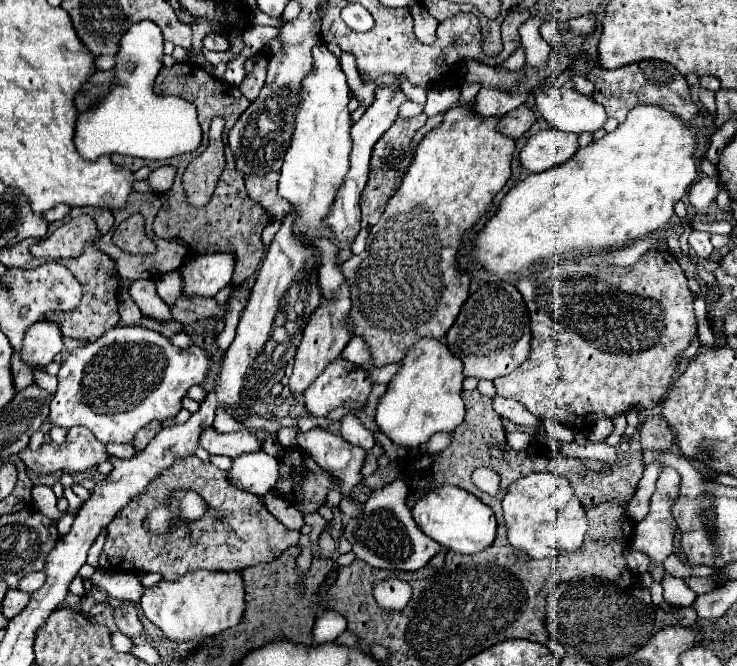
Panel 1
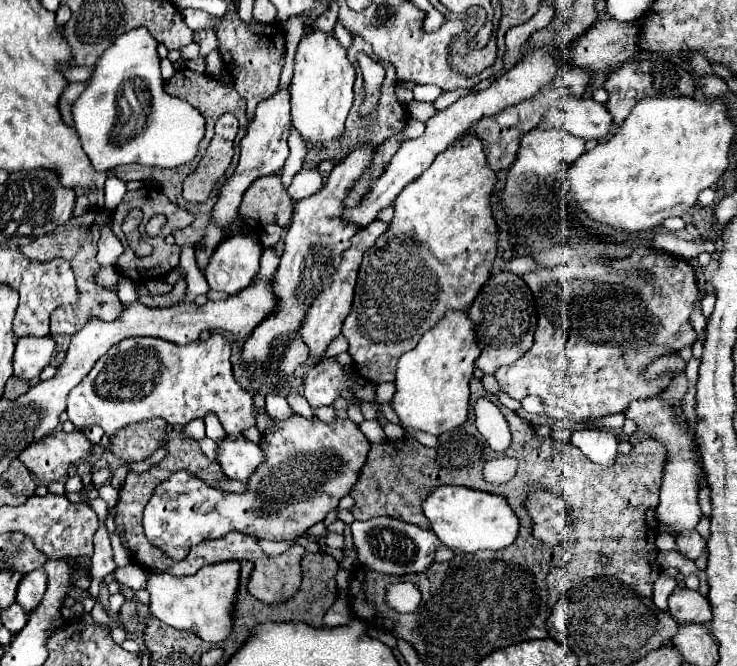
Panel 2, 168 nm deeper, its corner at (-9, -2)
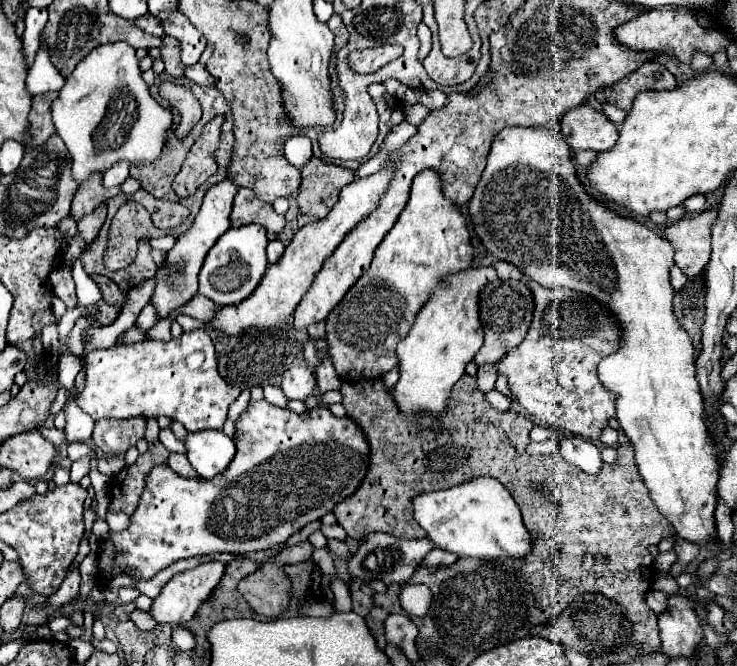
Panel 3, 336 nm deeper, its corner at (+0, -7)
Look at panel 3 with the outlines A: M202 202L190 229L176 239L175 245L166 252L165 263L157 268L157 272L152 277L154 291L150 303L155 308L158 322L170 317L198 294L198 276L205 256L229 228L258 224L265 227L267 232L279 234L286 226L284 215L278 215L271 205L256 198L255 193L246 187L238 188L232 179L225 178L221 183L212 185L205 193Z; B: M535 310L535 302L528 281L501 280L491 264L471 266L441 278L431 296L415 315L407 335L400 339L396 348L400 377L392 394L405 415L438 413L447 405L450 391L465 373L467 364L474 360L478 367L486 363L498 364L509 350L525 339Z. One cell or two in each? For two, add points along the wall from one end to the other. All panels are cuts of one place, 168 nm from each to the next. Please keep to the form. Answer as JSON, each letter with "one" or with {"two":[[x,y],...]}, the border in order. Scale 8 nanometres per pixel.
{"A":{"two":[[238,188],[233,196],[229,213],[229,224],[231,227]]},"B":{"two":[[498,278],[479,293],[483,342],[474,354],[474,359]]}}

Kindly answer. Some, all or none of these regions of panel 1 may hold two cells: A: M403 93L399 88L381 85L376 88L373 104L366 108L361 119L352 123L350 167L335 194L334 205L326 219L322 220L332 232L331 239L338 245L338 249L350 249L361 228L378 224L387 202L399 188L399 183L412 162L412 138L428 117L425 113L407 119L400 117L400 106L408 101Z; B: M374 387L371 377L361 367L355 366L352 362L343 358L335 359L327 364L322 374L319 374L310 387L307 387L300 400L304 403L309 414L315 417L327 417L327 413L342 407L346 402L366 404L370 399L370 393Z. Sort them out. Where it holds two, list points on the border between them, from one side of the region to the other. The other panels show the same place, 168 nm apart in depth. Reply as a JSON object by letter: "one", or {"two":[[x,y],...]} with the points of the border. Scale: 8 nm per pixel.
{"A":{"two":[[398,115],[372,147],[366,182],[358,199],[360,210],[359,224],[362,227]]},"B":"one"}

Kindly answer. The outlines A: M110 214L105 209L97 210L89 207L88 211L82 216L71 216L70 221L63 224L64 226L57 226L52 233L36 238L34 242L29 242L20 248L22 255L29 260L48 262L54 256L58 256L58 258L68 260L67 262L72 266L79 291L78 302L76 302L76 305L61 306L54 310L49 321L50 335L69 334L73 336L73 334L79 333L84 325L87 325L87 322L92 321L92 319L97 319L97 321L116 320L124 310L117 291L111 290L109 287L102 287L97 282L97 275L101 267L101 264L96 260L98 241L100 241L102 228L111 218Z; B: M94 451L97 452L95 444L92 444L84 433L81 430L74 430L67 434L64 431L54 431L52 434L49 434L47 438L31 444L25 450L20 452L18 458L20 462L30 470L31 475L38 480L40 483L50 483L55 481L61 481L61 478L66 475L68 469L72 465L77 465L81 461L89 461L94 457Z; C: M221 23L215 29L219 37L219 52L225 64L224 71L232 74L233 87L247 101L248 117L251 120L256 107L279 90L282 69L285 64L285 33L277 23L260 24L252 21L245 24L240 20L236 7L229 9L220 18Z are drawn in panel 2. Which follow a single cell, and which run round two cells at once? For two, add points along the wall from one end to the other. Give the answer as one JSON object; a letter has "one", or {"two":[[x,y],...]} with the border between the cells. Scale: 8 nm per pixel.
{"A":"one","B":"one","C":"one"}

